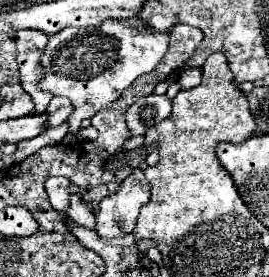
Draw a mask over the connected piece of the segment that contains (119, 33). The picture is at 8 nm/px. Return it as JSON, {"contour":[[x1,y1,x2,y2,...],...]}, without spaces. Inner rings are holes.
{"contour":[[109,20,93,30,65,28,53,34,41,54,43,78,37,84,41,90,53,96,65,96,73,104,73,112,67,118,69,132,62,144,72,145,81,130,81,122,107,108,117,100,127,86,131,86,139,76,149,74,165,56,169,46,169,34,149,32,139,20]]}

